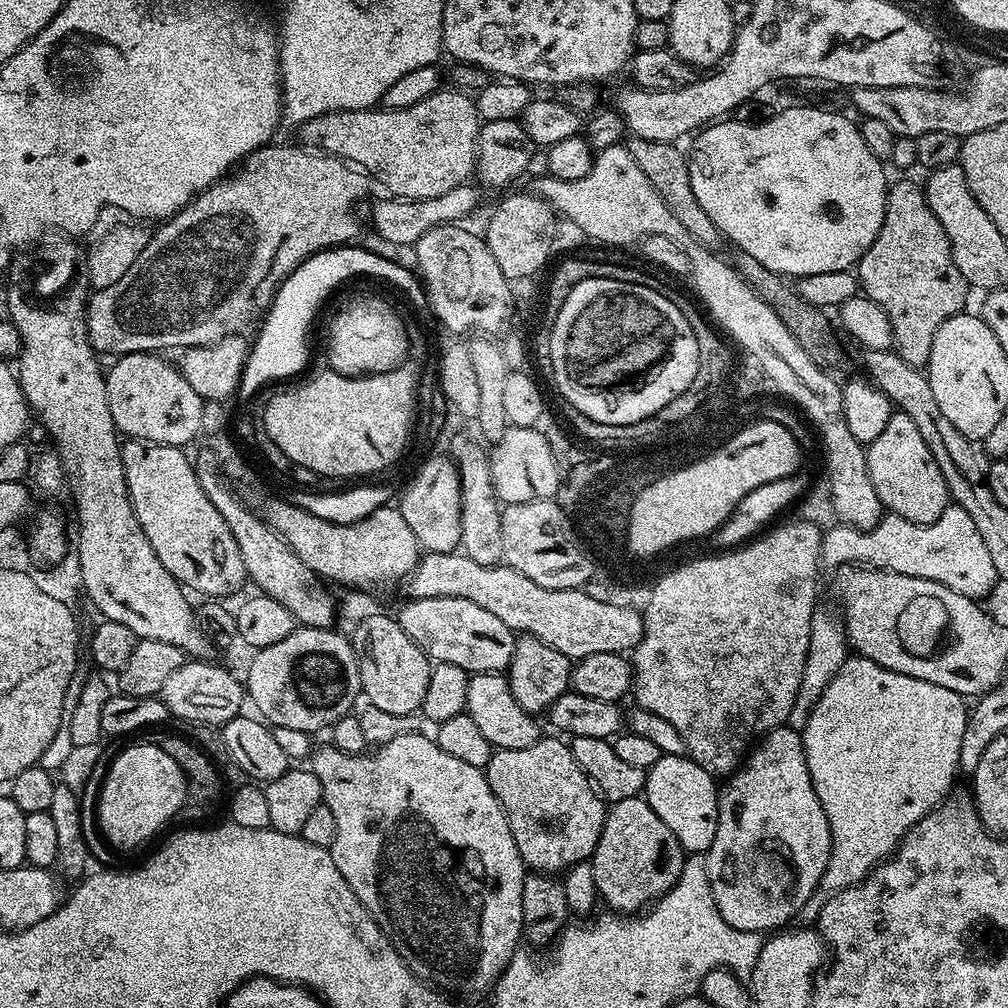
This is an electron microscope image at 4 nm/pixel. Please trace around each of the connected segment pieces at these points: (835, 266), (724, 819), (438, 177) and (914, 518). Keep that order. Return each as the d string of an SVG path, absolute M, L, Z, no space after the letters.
M784 108L777 116L772 116L761 124L739 124L732 119L736 118L725 118L699 129L691 141L692 149L688 148L686 152L694 195L702 210L720 231L721 237L725 241L733 240L739 251L750 254L750 258L758 258L762 266L766 266L771 272L779 272L785 278L826 274L826 270L855 269L874 238L878 238L878 230L882 230L882 218L890 187L890 180L884 177L885 165L873 154L870 146L862 142L859 127L855 123L851 124L842 113L827 112L824 108Z
M787 726L773 728L772 731L765 732L763 736L759 737L755 747L743 757L739 767L723 781L722 787L719 789L719 794L718 834L714 834L714 842L706 853L707 878L710 879L710 890L712 896L714 896L715 905L718 906L722 918L725 918L727 924L734 927L734 929L762 934L785 927L787 925L785 923L800 908L803 909L807 905L817 885L820 884L821 874L825 871L826 862L832 849L830 826L826 822L826 814L822 810L822 802L818 802L818 794L814 794L814 782L810 778L810 770L806 766L803 735L799 731Z
M441 90L434 93L430 98L422 98L422 102L418 102L418 106L406 106L402 110L394 110L393 108L381 107L379 110L350 110L349 112L331 112L330 114L322 114L318 118L310 118L298 129L298 136L301 136L303 143L305 145L311 146L313 149L319 150L321 152L327 152L329 156L337 156L340 160L347 160L349 164L363 170L373 181L376 180L381 184L382 187L385 188L385 193L391 194L396 198L403 198L405 200L429 200L430 198L438 198L438 194L446 194L446 190L454 190L454 186L458 186L459 184L465 183L469 179L468 175L473 175L474 169L476 167L476 143L478 142L478 138L480 137L480 126L481 126L481 118L479 112L476 111L476 101L470 95L467 96L467 91L464 90L456 90L460 92L447 92L447 90Z
M899 410L893 411L882 434L866 445L864 465L870 474L874 494L880 499L881 509L893 516L906 518L906 522L932 524L950 507L946 480L942 476L930 447L926 446L921 431L914 421Z

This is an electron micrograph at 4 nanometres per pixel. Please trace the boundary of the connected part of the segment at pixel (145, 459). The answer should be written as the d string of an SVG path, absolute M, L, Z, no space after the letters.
M125 439L120 446L122 454L122 470L126 474L128 501L132 504L134 514L138 518L138 526L142 526L142 534L150 538L150 546L154 546L154 554L158 554L158 562L170 570L172 577L185 589L193 588L201 592L204 598L228 598L246 584L246 562L242 562L242 550L238 550L238 542L234 542L234 534L230 534L230 526L226 526L226 518L218 514L214 502L206 498L206 490L202 490L200 479L196 476L196 465L183 447L175 448L169 444L151 444L149 440Z

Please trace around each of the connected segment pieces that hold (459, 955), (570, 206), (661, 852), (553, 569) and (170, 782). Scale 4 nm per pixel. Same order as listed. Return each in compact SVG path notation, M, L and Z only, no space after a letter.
M407 732L402 734L402 738L394 738L392 742L373 747L359 756L338 750L335 746L327 747L317 747L311 753L310 771L322 786L322 803L330 806L334 813L334 842L330 851L334 866L338 866L338 874L346 878L358 902L362 902L374 922L378 922L378 926L414 976L448 994L461 992L464 996L480 996L483 992L484 995L491 993L505 966L521 947L520 940L522 941L524 931L522 882L526 875L526 865L518 854L518 846L514 842L514 834L510 830L506 814L498 798L490 790L485 769L475 768L446 754L446 750L442 750L442 746L438 746L431 735L423 732Z
M615 144L595 153L590 170L582 178L556 180L544 174L534 187L535 195L541 196L552 211L564 216L584 236L600 244L632 244L643 241L645 236L668 237L679 241L692 259L692 250L700 243L693 240L685 226L671 213L658 191L650 183L643 170L636 164L627 145Z
M635 796L625 800L617 800L607 809L602 834L598 846L592 852L590 863L593 868L596 891L601 901L608 903L609 909L620 914L636 914L647 909L649 905L665 896L678 882L684 869L686 853L680 847L678 838L670 834L670 826L654 814L648 801Z
M555 499L518 502L501 511L503 563L526 574L530 582L550 590L584 588L592 576L593 561L578 539L577 529Z
M159 743L132 744L116 756L116 761L108 768L108 777L100 788L100 828L104 836L116 848L136 848L144 844L175 812L179 813L184 806L186 782L182 766L160 748Z

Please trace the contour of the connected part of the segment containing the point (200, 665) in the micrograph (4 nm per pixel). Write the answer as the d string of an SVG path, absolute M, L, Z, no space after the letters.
M192 658L182 666L178 666L178 670L174 670L174 674L170 674L170 678L166 678L166 682L162 682L162 690L158 695L173 717L177 716L180 720L193 720L193 725L196 726L223 726L226 721L241 715L243 708L240 707L246 704L246 688L241 677L239 680L234 673L227 672L220 664L208 663L212 662Z

